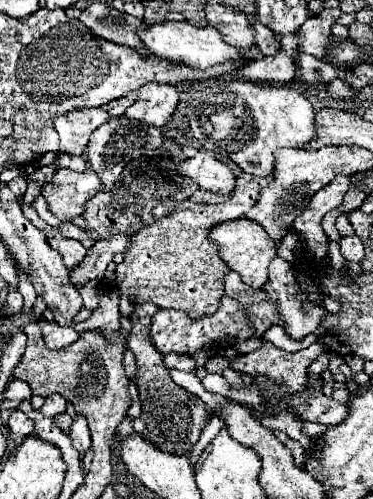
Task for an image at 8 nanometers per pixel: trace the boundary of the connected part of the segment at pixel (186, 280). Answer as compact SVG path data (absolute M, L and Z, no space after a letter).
M242 174L236 182L236 188L230 196L230 200L220 202L220 204L194 204L190 200L184 200L176 204L176 208L162 220L142 228L140 232L134 234L130 248L124 252L124 262L116 266L116 284L114 290L118 294L126 294L134 304L142 302L154 302L160 308L174 308L182 310L192 318L202 318L204 314L214 314L220 306L220 298L224 296L224 278L230 272L226 268L226 262L222 262L218 254L218 246L210 242L210 230L222 222L230 220L240 220L246 216L246 210L254 206L258 200L258 194L262 192L262 186L268 186L274 178L272 176L252 176L252 174Z

